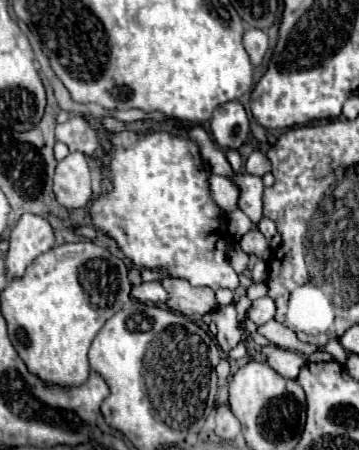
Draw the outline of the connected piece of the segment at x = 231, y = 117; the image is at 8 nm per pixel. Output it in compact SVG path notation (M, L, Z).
M229 101L213 111L211 135L221 149L239 149L249 135L249 117L239 101Z

